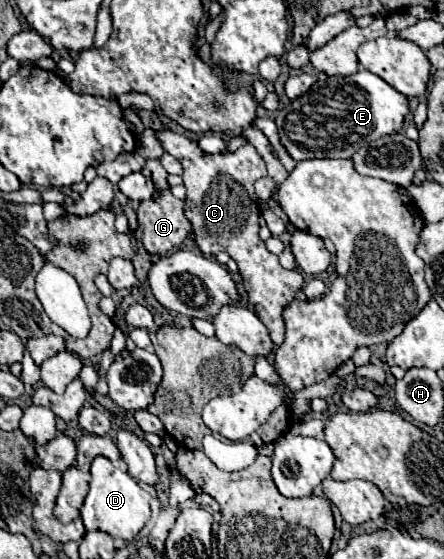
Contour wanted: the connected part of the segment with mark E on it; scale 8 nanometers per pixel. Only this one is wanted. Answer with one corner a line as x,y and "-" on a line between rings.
359,69
347,77
317,75
317,83
301,97
281,107
277,129
281,143
295,161
303,159
351,159
365,143
401,129
409,113
409,99
387,85
381,77

